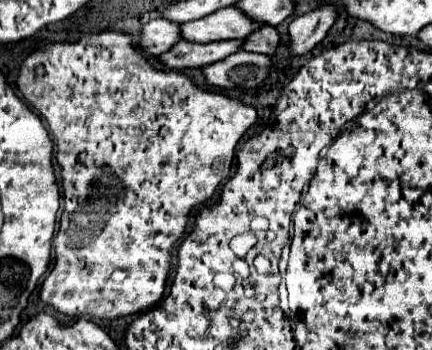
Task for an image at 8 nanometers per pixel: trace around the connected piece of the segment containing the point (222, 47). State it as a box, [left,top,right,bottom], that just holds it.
[159,39,245,69]

